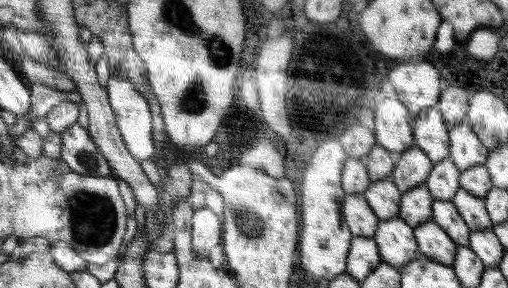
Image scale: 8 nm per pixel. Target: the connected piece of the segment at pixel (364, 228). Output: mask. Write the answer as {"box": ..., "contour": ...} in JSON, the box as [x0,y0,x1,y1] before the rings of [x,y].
{"box":[342,194,380,238],"contour":[[[344,194],[342,216],[353,236],[374,238],[380,220],[374,215],[363,194]]]}

